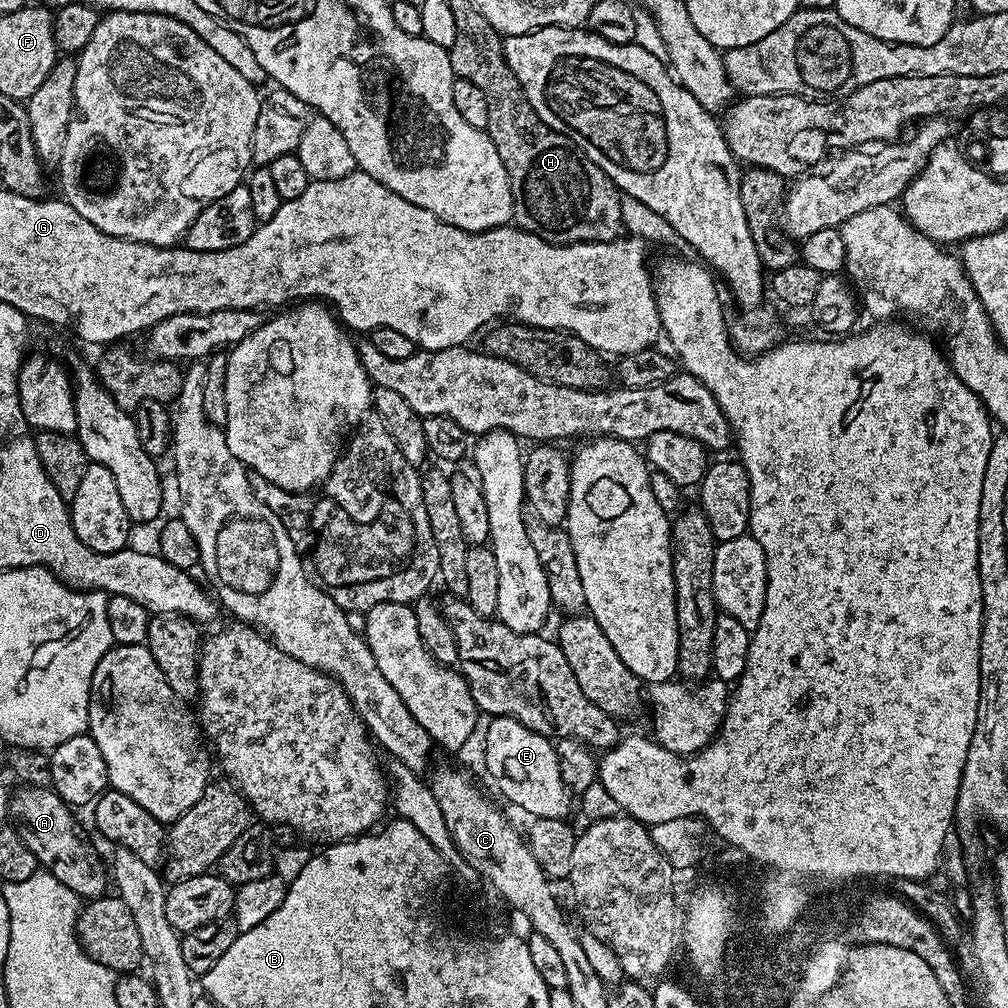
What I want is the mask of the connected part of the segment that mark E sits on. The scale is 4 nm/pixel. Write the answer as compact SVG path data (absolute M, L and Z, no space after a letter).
M493 716L484 732L484 764L496 788L516 808L529 812L529 817L564 820L570 793L558 770L556 745L547 736L538 734L509 716Z

